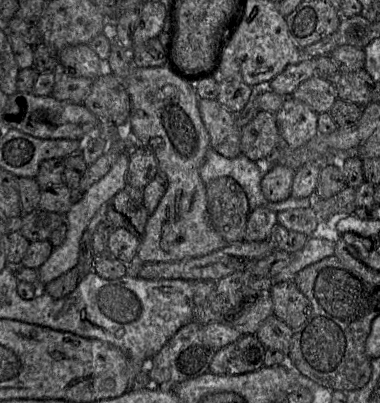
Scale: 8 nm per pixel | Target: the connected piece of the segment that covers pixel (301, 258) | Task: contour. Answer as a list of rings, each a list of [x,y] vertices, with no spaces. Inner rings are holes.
[[[308,238],[305,246],[300,251],[290,253],[293,254],[293,258],[289,265],[271,277],[273,284],[283,281],[293,281],[295,275],[300,270],[326,257],[333,256],[334,250],[335,242],[320,238]]]

